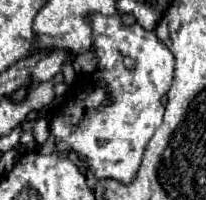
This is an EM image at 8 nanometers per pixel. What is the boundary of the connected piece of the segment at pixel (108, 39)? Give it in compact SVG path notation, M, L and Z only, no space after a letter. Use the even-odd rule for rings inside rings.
M89 16L93 28L93 44L97 48L99 68L91 74L87 90L71 90L67 104L51 118L51 132L55 134L59 150L71 150L85 158L97 178L115 178L123 184L131 182L141 166L143 148L161 124L163 106L161 96L173 82L173 54L157 40L153 32L145 32L139 24L123 26L119 16ZM123 56L131 56L137 66L127 70ZM103 86L111 88L113 104L101 106L105 98Z

